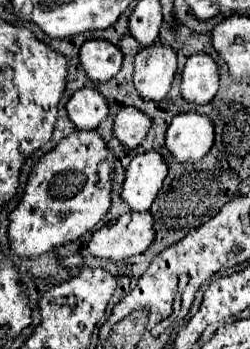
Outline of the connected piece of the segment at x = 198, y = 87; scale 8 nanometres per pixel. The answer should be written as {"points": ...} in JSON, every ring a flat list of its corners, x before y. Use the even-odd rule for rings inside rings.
{"points":[[196,53,184,65,182,97,198,105,204,105,212,101,212,97,216,95,218,81,220,81,220,69,212,61,212,57,208,57,206,53]]}

